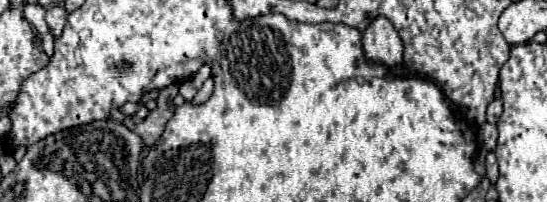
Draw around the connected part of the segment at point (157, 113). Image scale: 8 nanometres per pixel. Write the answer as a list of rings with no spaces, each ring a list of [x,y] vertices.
[[[169,85],[169,87],[161,89],[159,97],[157,97],[157,109],[151,111],[143,121],[135,123],[133,131],[143,137],[143,143],[147,147],[153,147],[159,141],[159,137],[165,129],[165,123],[171,119],[173,111],[175,111],[175,105],[171,99],[177,95],[177,91],[179,91],[177,85]]]

